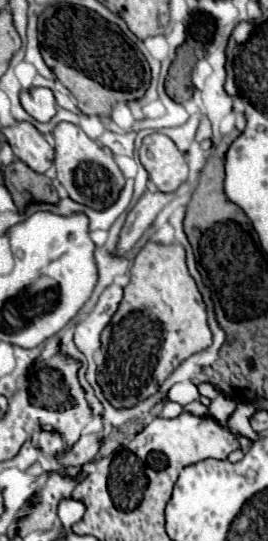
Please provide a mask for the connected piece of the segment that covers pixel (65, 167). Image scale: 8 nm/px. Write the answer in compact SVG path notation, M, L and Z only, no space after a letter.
M61 122L53 130L55 136L55 168L57 180L67 190L69 198L89 206L93 210L105 210L117 202L121 190L125 188L125 176L119 170L113 156L109 156L97 142L93 142L79 126Z

